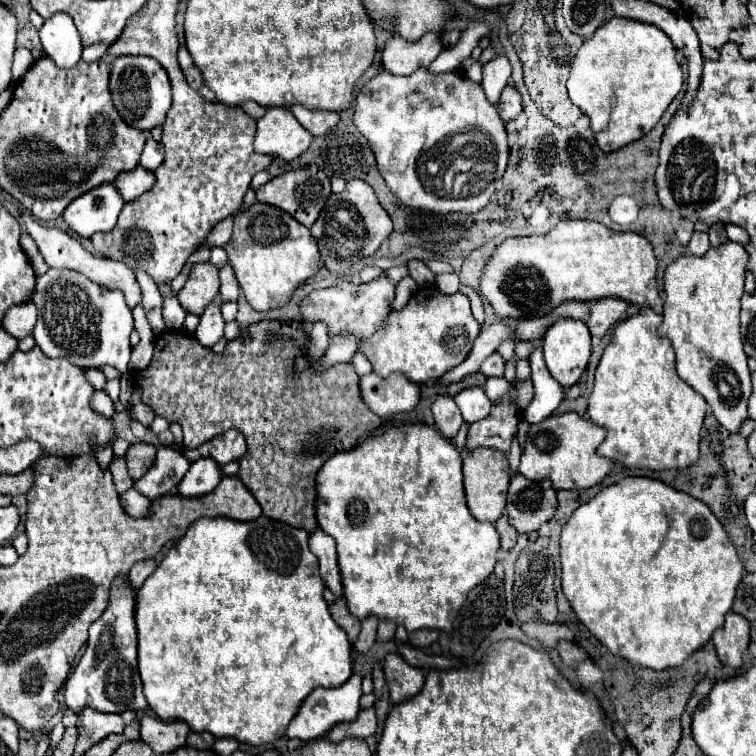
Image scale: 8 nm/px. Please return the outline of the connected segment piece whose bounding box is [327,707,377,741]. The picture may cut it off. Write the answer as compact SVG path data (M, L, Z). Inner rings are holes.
M375 707L363 709L359 711L359 717L351 723L339 723L337 729L331 729L327 733L327 737L331 741L341 741L341 739L349 739L349 737L359 737L359 739L367 739L371 735L375 735L377 731L377 717L375 717Z

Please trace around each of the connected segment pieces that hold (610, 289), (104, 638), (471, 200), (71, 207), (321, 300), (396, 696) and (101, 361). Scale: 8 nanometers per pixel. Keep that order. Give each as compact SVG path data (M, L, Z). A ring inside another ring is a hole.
M587 219L559 221L545 235L511 237L503 241L485 267L485 273L481 277L481 293L493 305L499 317L511 317L517 321L543 317L567 299L595 301L603 297L619 297L639 307L649 305L653 311L661 313L663 299L657 289L655 273L657 273L657 259L653 253L653 245L649 245L649 241L643 235L615 233L601 223Z
M117 575L113 579L111 591L109 591L109 605L103 611L101 619L97 619L89 627L89 641L87 649L79 661L79 665L71 671L67 679L67 691L65 691L65 701L69 709L79 713L85 707L93 707L103 713L123 713L125 709L147 709L147 701L143 699L143 683L139 677L137 669L137 627L135 627L135 601L137 593L131 589L129 575Z
M417 69L409 77L397 77L387 71L381 71L373 81L365 85L365 89L357 95L355 105L355 127L359 133L369 141L371 151L375 153L379 171L387 183L387 187L409 207L431 211L431 213L477 213L481 211L497 191L497 183L501 181L507 159L509 159L509 145L507 145L507 131L505 123L499 117L495 105L491 105L483 93L479 83L473 83L465 75L445 73L433 77L427 69ZM473 147L473 187L469 185L471 173L447 177L449 167L461 157L467 149Z
M107 183L71 201L63 213L63 219L81 237L91 237L99 231L113 229L123 205L125 201L119 191Z
M379 277L377 281L369 285L361 283L337 283L327 289L315 289L303 299L301 303L301 313L307 321L325 321L329 327L329 335L345 335L353 333L359 341L371 337L385 321L389 315L389 305L395 299L395 283L389 277Z
M389 653L385 657L383 671L393 703L401 703L417 695L425 683L423 671L419 667L411 667L409 663L405 663L405 659L401 659L401 655L397 653Z
M49 269L37 277L31 301L37 305L33 337L47 357L65 357L83 369L111 365L119 373L127 373L131 357L129 335L135 327L121 291L101 289L95 281L69 269Z

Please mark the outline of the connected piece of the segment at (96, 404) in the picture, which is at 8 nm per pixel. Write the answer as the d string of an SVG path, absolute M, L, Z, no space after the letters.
M95 391L95 393L93 393L91 405L93 405L93 409L97 409L97 413L101 413L103 417L113 417L113 401L111 401L103 391Z

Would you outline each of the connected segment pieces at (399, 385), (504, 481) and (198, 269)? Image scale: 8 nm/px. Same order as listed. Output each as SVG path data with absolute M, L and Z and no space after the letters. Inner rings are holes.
M369 373L361 377L361 395L369 409L385 419L395 413L413 411L419 403L421 389L403 373L389 377L377 377L377 373Z
M477 449L473 453L461 451L463 455L463 475L465 475L465 497L471 515L477 521L495 523L505 509L507 487L509 487L509 463L505 453L497 449Z
M199 263L193 267L185 287L179 291L177 299L187 313L201 315L203 309L213 301L219 291L219 271L211 263Z

